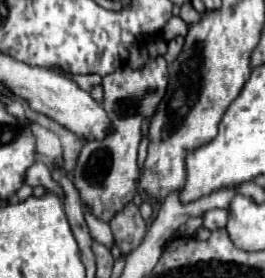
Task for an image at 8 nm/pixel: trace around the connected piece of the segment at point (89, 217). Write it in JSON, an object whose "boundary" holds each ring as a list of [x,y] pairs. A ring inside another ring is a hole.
{"boundary":[[[83,203],[83,215],[85,215],[85,221],[87,221],[87,227],[89,227],[91,235],[93,235],[99,243],[111,247],[111,245],[113,245],[113,235],[111,235],[109,225],[107,225],[105,221],[99,221],[99,219],[93,215],[93,211],[91,211],[91,207],[89,207],[87,203]]]}

